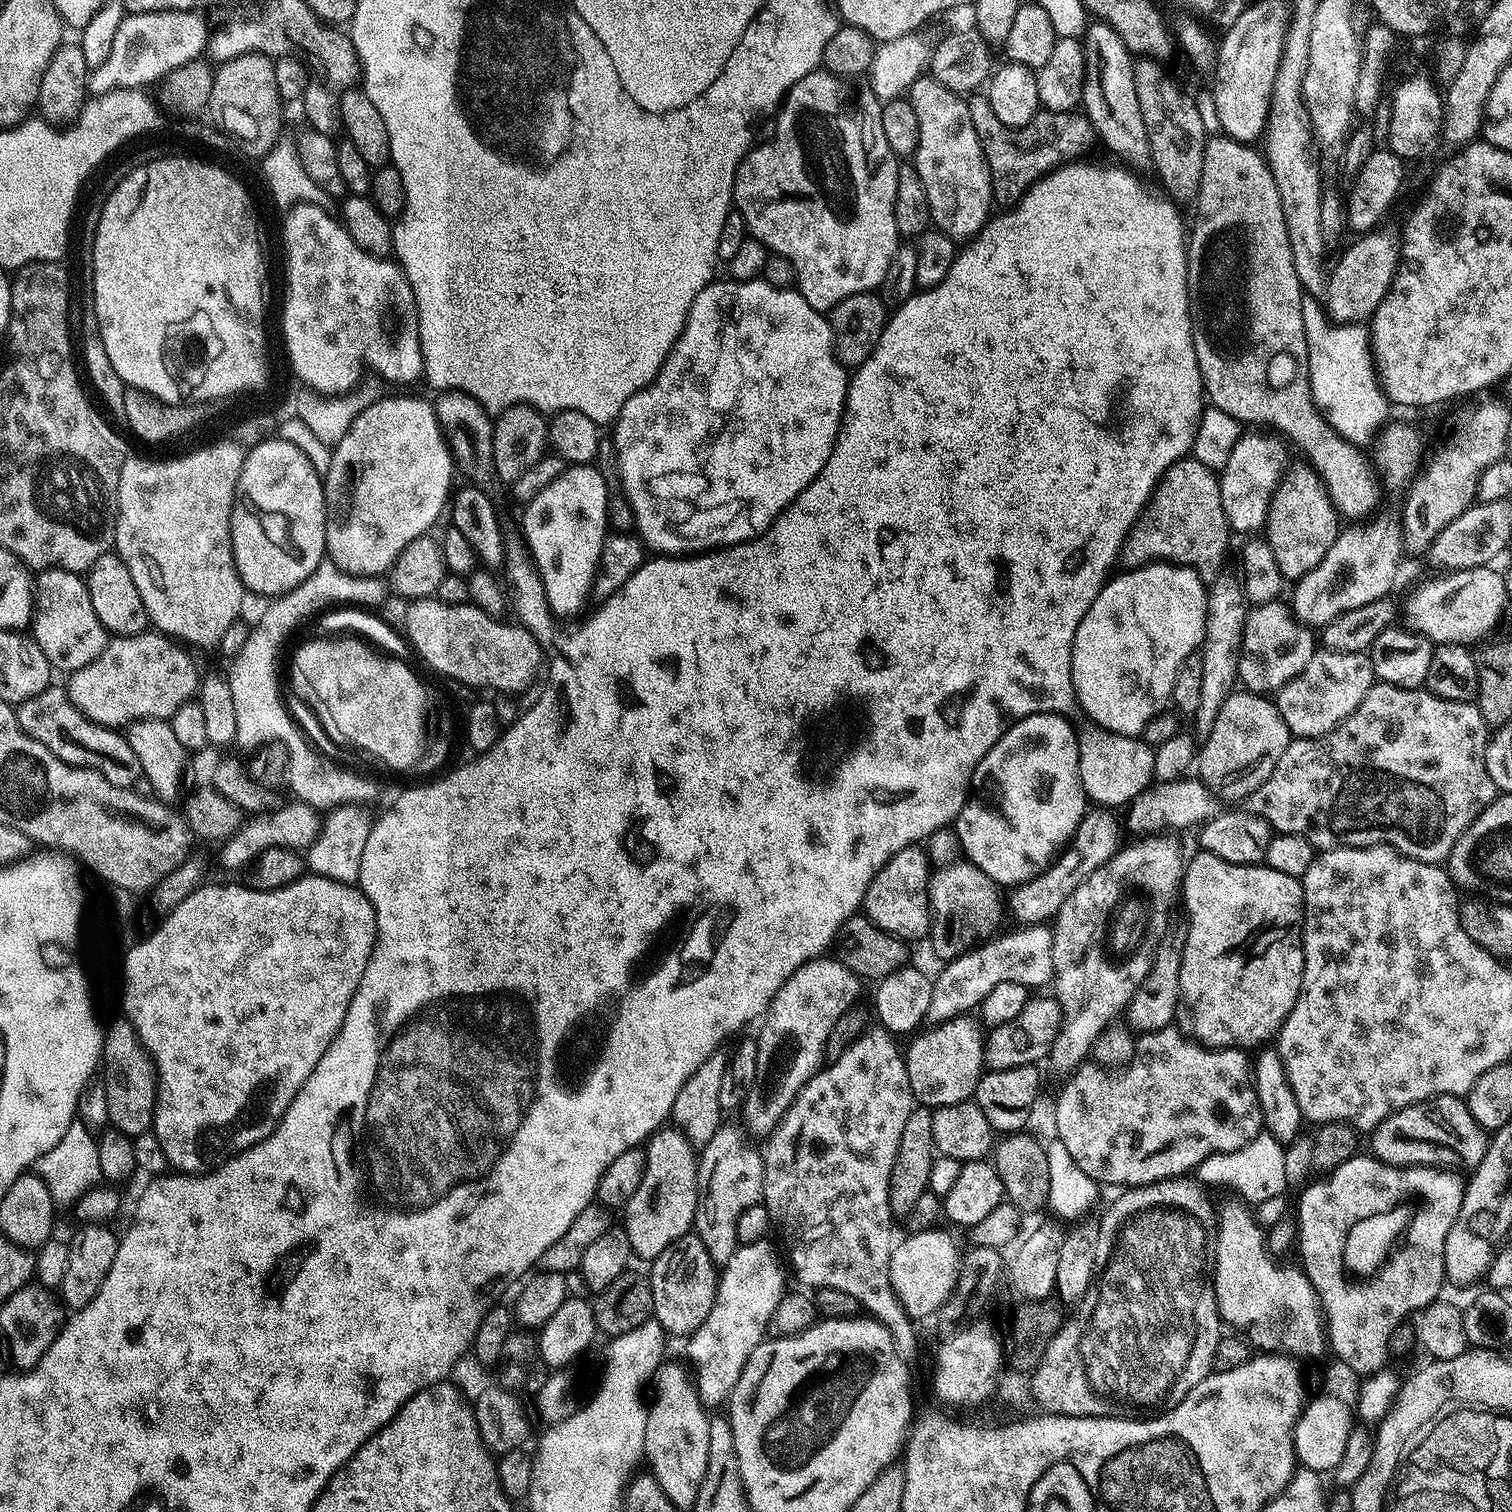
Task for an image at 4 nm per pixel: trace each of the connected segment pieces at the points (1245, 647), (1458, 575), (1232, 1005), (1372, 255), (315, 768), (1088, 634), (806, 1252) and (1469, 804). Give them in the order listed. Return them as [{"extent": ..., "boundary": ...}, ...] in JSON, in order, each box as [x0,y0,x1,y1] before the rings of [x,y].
[{"extent":[1239,598,1318,694],"boundary":[[[1277,598],[1265,604],[1255,605],[1245,618],[1244,636],[1240,644],[1239,671],[1250,675],[1243,677],[1247,691],[1261,694],[1275,693],[1284,685],[1285,678],[1299,674],[1317,651],[1318,640],[1312,637],[1313,629],[1301,623],[1287,603]]]},{"extent":[1406,566,1510,646],"boundary":[[[1485,566],[1460,571],[1449,571],[1429,584],[1424,584],[1408,600],[1406,604],[1407,623],[1433,645],[1462,644],[1473,646],[1484,640],[1500,624],[1500,615],[1504,607],[1510,604],[1506,594],[1503,575],[1494,570],[1495,567]]]},{"extent":[1176,850,1304,1050],"boundary":[[[1200,850],[1197,856],[1187,861],[1182,881],[1182,904],[1188,915],[1188,933],[1183,933],[1180,973],[1178,986],[1180,997],[1176,1003],[1176,1019],[1181,1033],[1191,1038],[1195,1043],[1203,1044],[1206,1048],[1238,1048],[1241,1050],[1259,1049],[1267,1045],[1268,1040],[1277,1035],[1280,1027],[1286,1022],[1290,1010],[1294,1010],[1294,1002],[1302,992],[1302,974],[1304,973],[1304,886],[1297,877],[1290,874],[1278,874],[1278,870],[1264,864],[1235,864],[1226,862],[1214,854]]]},{"extent":[1326,230,1400,325],"boundary":[[[1373,230],[1361,235],[1357,244],[1350,245],[1348,249],[1345,247],[1336,256],[1341,255],[1337,258],[1336,265],[1330,268],[1330,275],[1326,280],[1326,311],[1328,319],[1335,325],[1363,325],[1371,321],[1382,298],[1386,298],[1390,290],[1392,279],[1400,267],[1400,250],[1395,235],[1380,231]]]},{"extent":[226,558,390,810],"boundary":[[[325,558],[316,567],[314,574],[306,578],[306,582],[265,603],[268,605],[260,621],[251,625],[246,646],[238,650],[231,661],[232,673],[226,676],[230,694],[234,694],[234,710],[238,714],[235,747],[255,750],[262,744],[284,744],[288,751],[288,767],[294,780],[296,776],[295,799],[317,810],[333,810],[344,805],[371,806],[376,800],[376,784],[348,768],[339,768],[335,759],[313,747],[300,730],[285,697],[280,697],[280,647],[287,642],[288,635],[312,615],[315,617],[333,606],[372,606],[368,604],[382,603],[390,596],[389,585],[382,581],[380,576],[351,576],[343,572],[333,560]]]},{"extent":[1072,562,1208,737],"boundary":[[[1157,562],[1121,573],[1105,583],[1082,622],[1078,622],[1072,643],[1072,681],[1079,711],[1084,711],[1093,725],[1139,737],[1147,724],[1169,707],[1178,666],[1204,641],[1208,593],[1206,584],[1200,581],[1201,573],[1179,564]]]},{"extent":[762,1026,920,1365],"boundary":[[[879,1026],[867,1031],[848,1045],[837,1061],[821,1067],[788,1107],[788,1113],[780,1119],[780,1125],[767,1137],[764,1158],[764,1198],[762,1203],[770,1214],[773,1225],[784,1235],[788,1247],[790,1268],[796,1271],[803,1287],[808,1290],[833,1288],[854,1294],[861,1309],[871,1319],[880,1321],[894,1338],[894,1351],[902,1362],[915,1365],[920,1352],[920,1340],[916,1337],[917,1325],[906,1314],[902,1302],[898,1302],[890,1286],[890,1254],[894,1247],[888,1191],[890,1170],[898,1154],[898,1142],[902,1142],[902,1130],[906,1130],[906,1118],[910,1118],[914,1097],[910,1090],[910,1074],[904,1065],[902,1050],[896,1046],[893,1033]]]},{"extent":[1246,683,1498,864],"boundary":[[[1373,683],[1372,689],[1362,698],[1358,710],[1350,714],[1334,730],[1324,736],[1311,738],[1296,738],[1286,746],[1286,754],[1278,758],[1278,766],[1254,790],[1246,801],[1247,811],[1258,814],[1277,833],[1289,832],[1295,836],[1305,836],[1311,842],[1313,849],[1327,850],[1329,848],[1369,848],[1375,844],[1389,844],[1397,848],[1403,856],[1421,860],[1427,864],[1440,864],[1447,861],[1452,847],[1458,838],[1478,818],[1478,814],[1487,804],[1492,803],[1498,795],[1498,789],[1486,770],[1486,746],[1490,727],[1483,720],[1475,703],[1466,700],[1444,700],[1424,688],[1399,688],[1389,684]]]}]

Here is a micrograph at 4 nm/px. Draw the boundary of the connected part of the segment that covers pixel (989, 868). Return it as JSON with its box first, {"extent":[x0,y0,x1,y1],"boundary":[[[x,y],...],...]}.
{"extent":[954,712,1090,886],"boundary":[[[1035,712],[1032,716],[1022,716],[1010,728],[1006,728],[1004,733],[998,738],[998,742],[978,762],[978,766],[972,775],[970,785],[970,795],[968,801],[962,806],[962,810],[956,815],[954,827],[960,839],[960,851],[974,866],[978,866],[989,878],[998,886],[1015,886],[1025,884],[1027,880],[1032,880],[1038,874],[1042,874],[1053,860],[1064,851],[1066,845],[1071,841],[1072,835],[1078,830],[1078,822],[1082,822],[1084,813],[1089,807],[1090,801],[1083,790],[1082,782],[1079,780],[1079,742],[1077,740],[1077,729],[1071,728],[1067,724],[1063,715],[1054,712]]]}

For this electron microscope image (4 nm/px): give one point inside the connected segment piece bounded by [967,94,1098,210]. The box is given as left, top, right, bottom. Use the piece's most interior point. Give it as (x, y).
(1017, 158)

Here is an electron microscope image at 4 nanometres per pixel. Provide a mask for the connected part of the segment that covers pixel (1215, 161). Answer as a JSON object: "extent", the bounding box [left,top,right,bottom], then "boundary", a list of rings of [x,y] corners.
{"extent":[1186,134,1378,522],"boundary":[[[1223,134],[1209,135],[1204,146],[1204,157],[1202,158],[1202,182],[1200,192],[1195,198],[1194,207],[1200,211],[1200,217],[1190,224],[1190,235],[1186,240],[1188,249],[1188,313],[1192,316],[1192,341],[1198,358],[1200,376],[1204,380],[1204,390],[1211,407],[1230,414],[1241,425],[1247,424],[1269,424],[1277,433],[1283,434],[1289,441],[1293,440],[1302,451],[1308,455],[1307,461],[1311,467],[1319,473],[1320,479],[1328,487],[1336,511],[1341,517],[1349,521],[1358,522],[1367,517],[1372,507],[1376,504],[1378,492],[1376,490],[1376,478],[1373,465],[1370,460],[1363,456],[1361,449],[1351,444],[1346,438],[1338,435],[1328,424],[1316,404],[1312,400],[1310,378],[1307,370],[1307,344],[1306,332],[1302,322],[1302,302],[1305,293],[1298,282],[1298,274],[1294,270],[1294,254],[1290,250],[1290,234],[1286,234],[1286,218],[1282,214],[1282,198],[1278,198],[1278,186],[1274,182],[1274,174],[1268,168],[1267,159],[1263,151],[1257,150],[1252,144],[1243,144],[1234,138]]]}

